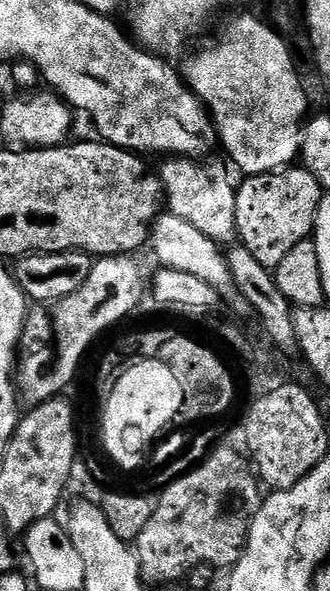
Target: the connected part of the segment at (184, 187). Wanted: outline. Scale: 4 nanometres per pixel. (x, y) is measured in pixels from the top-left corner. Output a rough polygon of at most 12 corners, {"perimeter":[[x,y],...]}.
{"perimeter":[[170,157],[168,213],[219,244],[237,238],[230,167]]}

